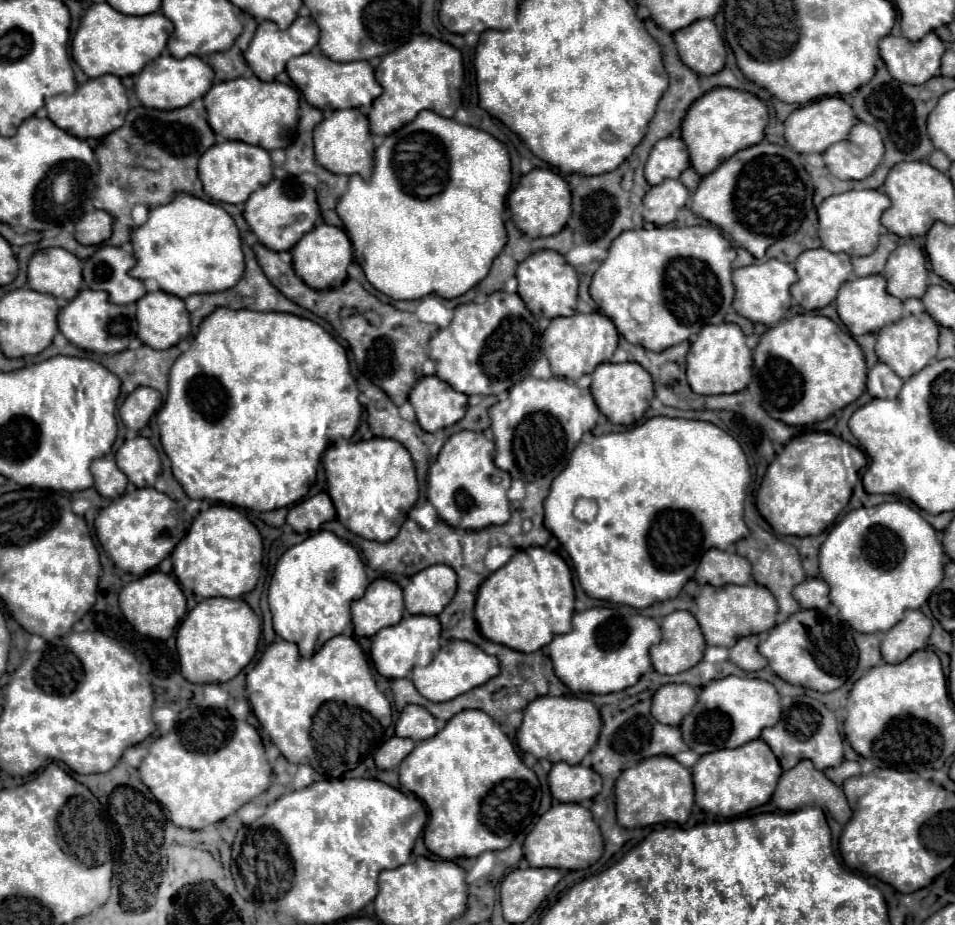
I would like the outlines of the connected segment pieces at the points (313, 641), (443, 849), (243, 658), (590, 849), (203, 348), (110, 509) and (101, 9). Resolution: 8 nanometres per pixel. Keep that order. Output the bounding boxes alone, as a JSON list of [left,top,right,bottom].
[[269,531,369,657],[399,709,541,861],[177,599,261,683],[523,803,603,871],[157,307,361,511],[95,487,191,575],[71,3,173,77]]

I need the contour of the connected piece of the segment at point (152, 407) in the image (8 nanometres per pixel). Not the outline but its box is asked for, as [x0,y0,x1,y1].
[119,387,163,431]

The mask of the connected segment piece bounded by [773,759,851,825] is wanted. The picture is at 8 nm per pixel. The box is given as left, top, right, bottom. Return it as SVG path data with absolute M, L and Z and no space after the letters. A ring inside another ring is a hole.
M809 759L799 761L791 771L785 771L777 783L777 789L773 793L773 803L777 809L781 811L795 811L799 807L807 807L807 805L817 805L823 811L827 811L837 823L845 825L851 819L851 807L847 803L847 797L843 793L841 787L837 787L835 783L831 783L823 771L817 771L813 767L813 763Z

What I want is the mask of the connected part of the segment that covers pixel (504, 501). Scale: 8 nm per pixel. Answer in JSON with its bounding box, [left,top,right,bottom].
[427,431,511,529]

